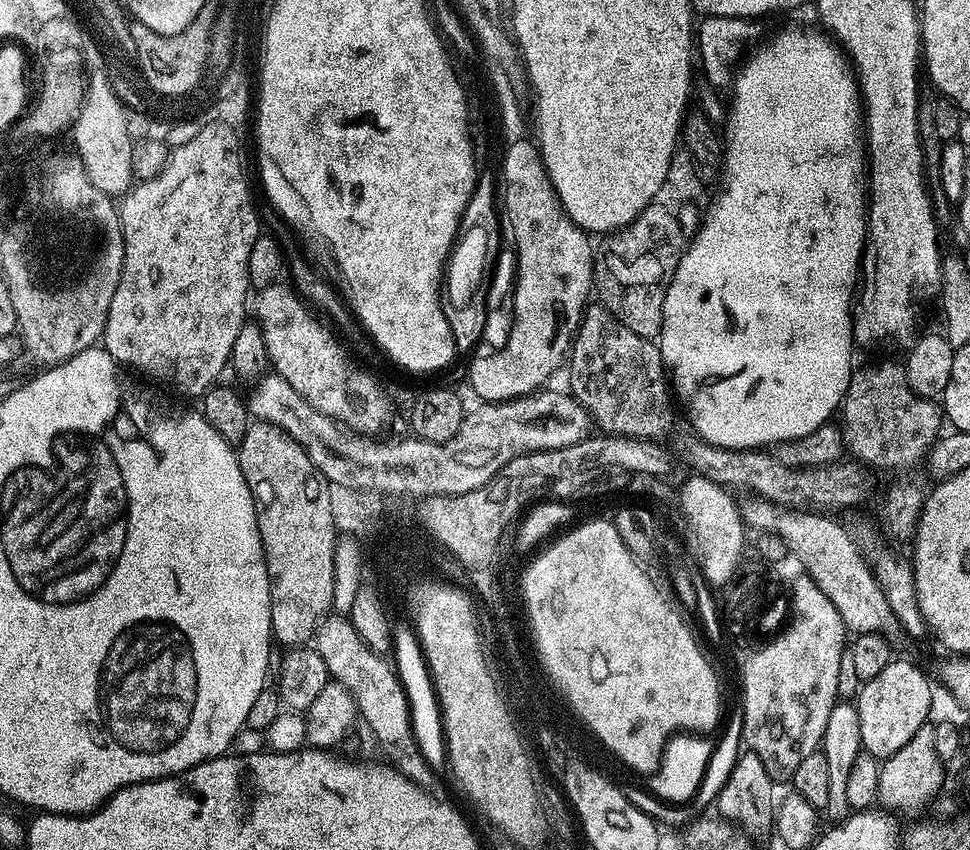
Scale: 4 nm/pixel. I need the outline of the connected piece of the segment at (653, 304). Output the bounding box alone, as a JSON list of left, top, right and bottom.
[592,208,686,341]

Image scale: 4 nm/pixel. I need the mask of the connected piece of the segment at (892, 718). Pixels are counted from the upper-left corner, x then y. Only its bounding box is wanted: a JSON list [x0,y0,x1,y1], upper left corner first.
[854,658,932,762]

